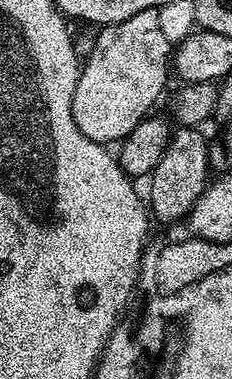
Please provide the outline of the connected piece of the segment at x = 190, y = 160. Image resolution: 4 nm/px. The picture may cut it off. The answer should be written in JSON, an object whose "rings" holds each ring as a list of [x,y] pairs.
{"rings":[[[178,127],[169,137],[169,145],[167,150],[163,150],[163,158],[159,158],[159,166],[155,166],[147,180],[152,219],[156,223],[158,220],[161,226],[185,219],[195,202],[205,193],[210,180],[209,144],[204,134],[197,128]]]}

